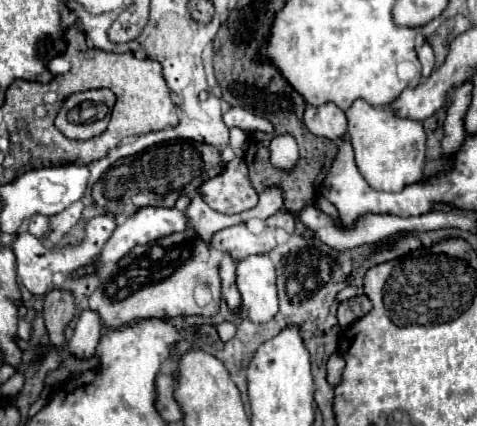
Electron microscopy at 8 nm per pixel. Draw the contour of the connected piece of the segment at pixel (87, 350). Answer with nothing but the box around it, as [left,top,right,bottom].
[69,309,103,359]

